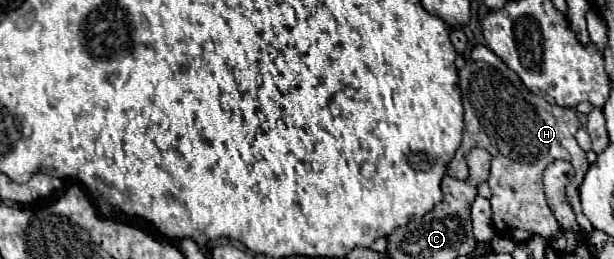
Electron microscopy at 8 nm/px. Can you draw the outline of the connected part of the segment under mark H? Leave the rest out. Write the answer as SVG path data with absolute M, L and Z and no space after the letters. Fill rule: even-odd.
M476 46L460 70L460 90L464 100L464 138L456 150L452 162L447 166L447 174L464 180L468 167L464 156L472 146L486 148L492 154L492 222L498 236L508 236L514 242L526 242L530 236L540 234L544 238L558 234L558 222L546 206L542 190L542 172L544 168L562 158L572 162L576 176L568 186L568 200L574 208L576 220L582 230L592 230L592 224L582 212L580 206L580 184L588 172L586 152L580 150L574 140L576 130L580 128L580 118L574 108L562 108L546 102L542 96L532 94L518 74L510 70L502 58L498 58L490 48ZM498 180L498 182L496 182ZM508 186L508 188L504 188Z

